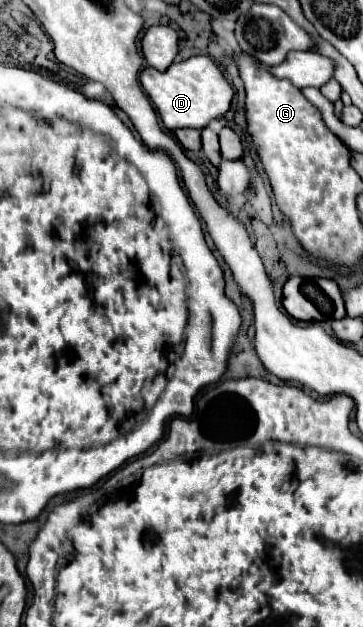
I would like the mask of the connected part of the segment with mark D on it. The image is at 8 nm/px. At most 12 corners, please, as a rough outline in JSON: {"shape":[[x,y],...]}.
{"shape":[[208,56],[140,74],[168,130],[204,130],[232,86]]}

